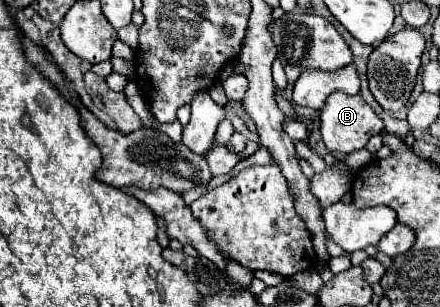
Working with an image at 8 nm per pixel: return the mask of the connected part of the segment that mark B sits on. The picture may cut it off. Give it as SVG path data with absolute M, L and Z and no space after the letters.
M333 92L327 98L325 106L321 108L321 136L323 136L325 146L331 152L351 154L355 150L361 150L371 136L381 134L383 130L385 130L383 120L361 98L361 94L357 94L357 96L345 96L345 92Z

